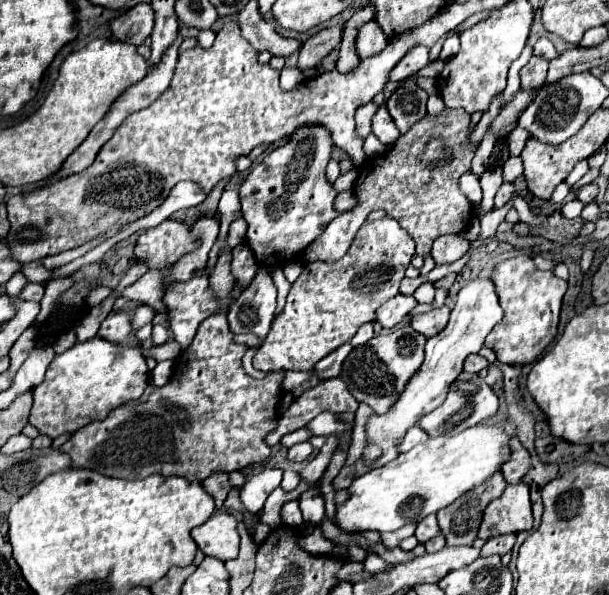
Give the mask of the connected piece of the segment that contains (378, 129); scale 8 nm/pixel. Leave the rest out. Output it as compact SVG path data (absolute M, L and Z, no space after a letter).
M379 106L377 114L373 116L373 134L379 138L379 142L383 142L385 146L391 146L391 142L395 142L395 138L399 138L399 130L393 124L393 120L389 118L389 112L383 106Z

